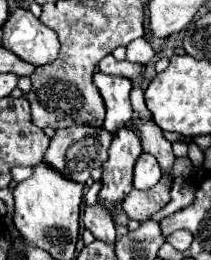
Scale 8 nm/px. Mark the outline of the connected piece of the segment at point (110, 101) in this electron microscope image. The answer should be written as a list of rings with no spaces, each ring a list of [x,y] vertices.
[[[97,71],[93,75],[93,83],[99,89],[99,93],[105,101],[105,109],[107,109],[107,117],[105,117],[103,127],[109,133],[115,133],[119,127],[127,125],[133,115],[133,109],[129,103],[131,81],[127,77],[107,75],[107,73]]]

